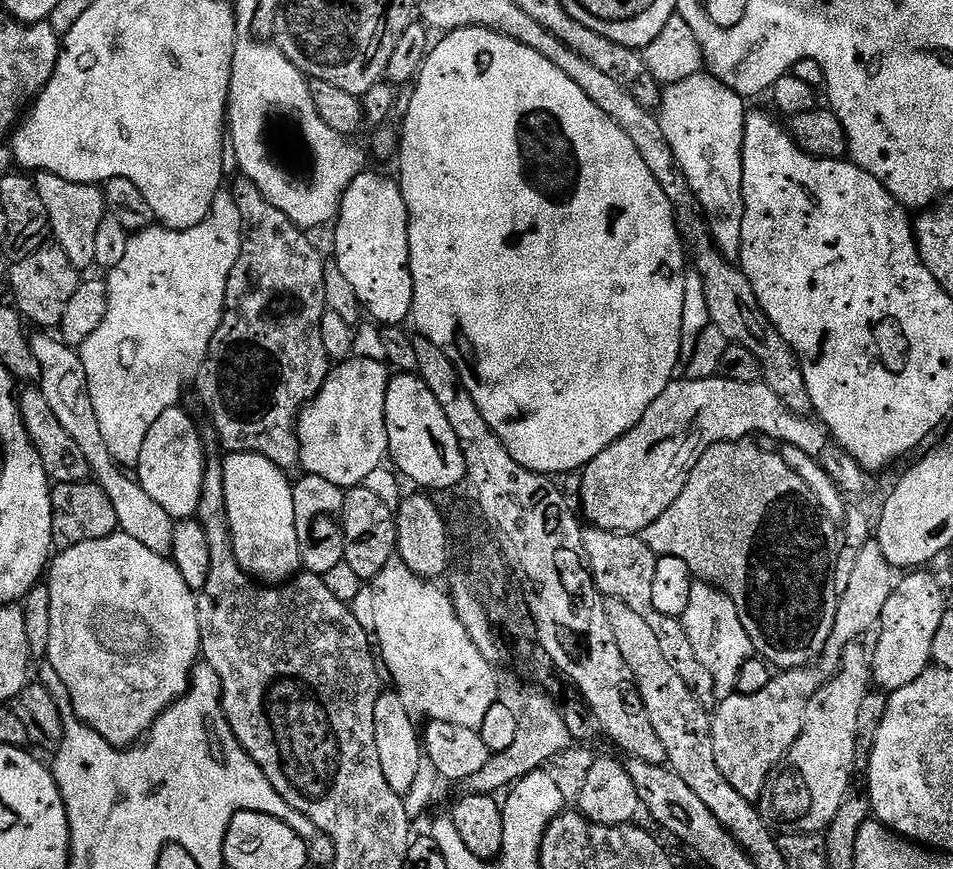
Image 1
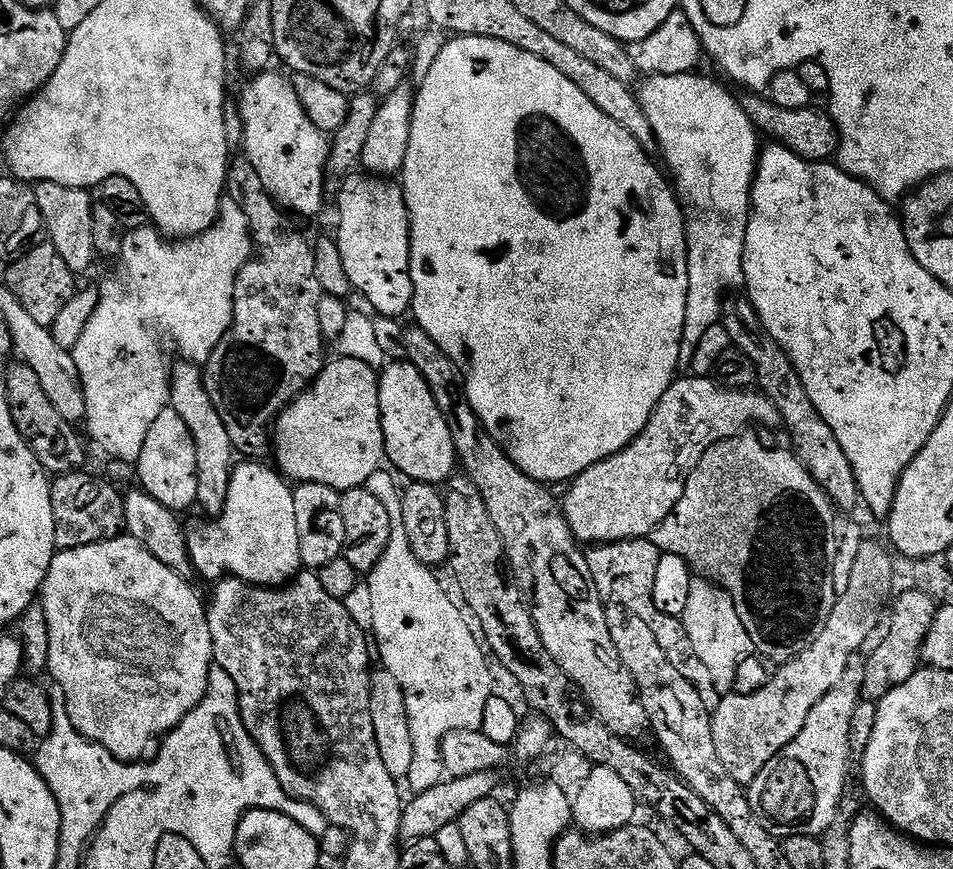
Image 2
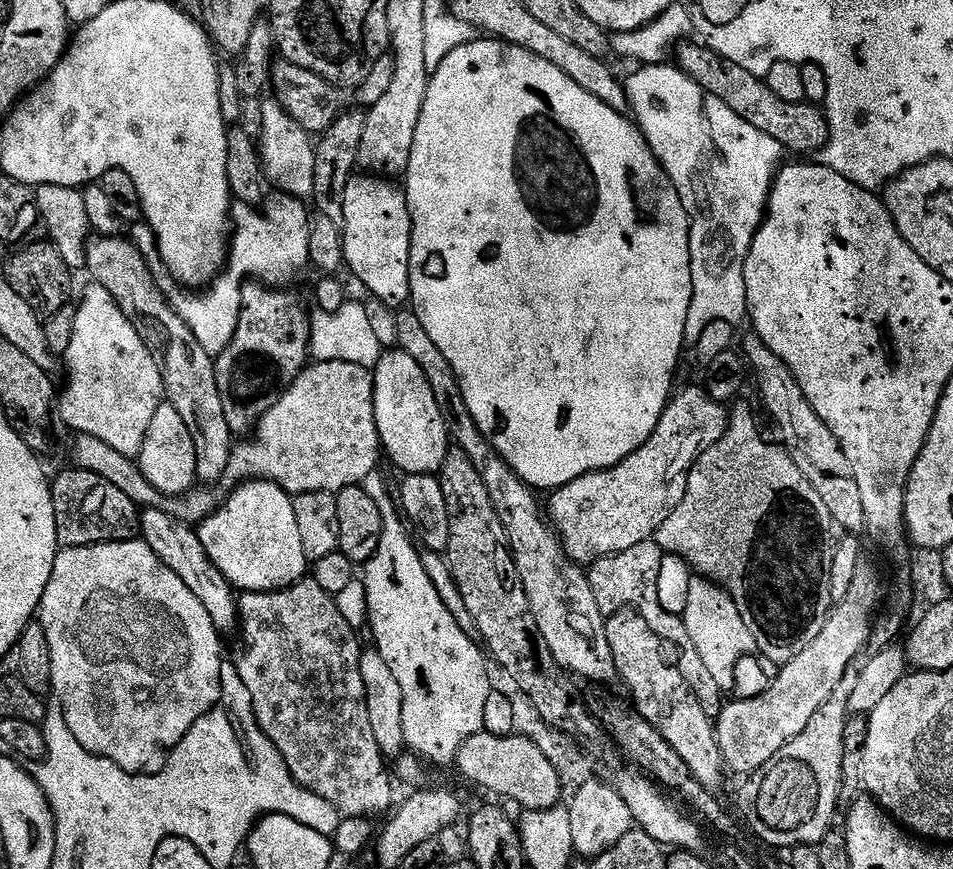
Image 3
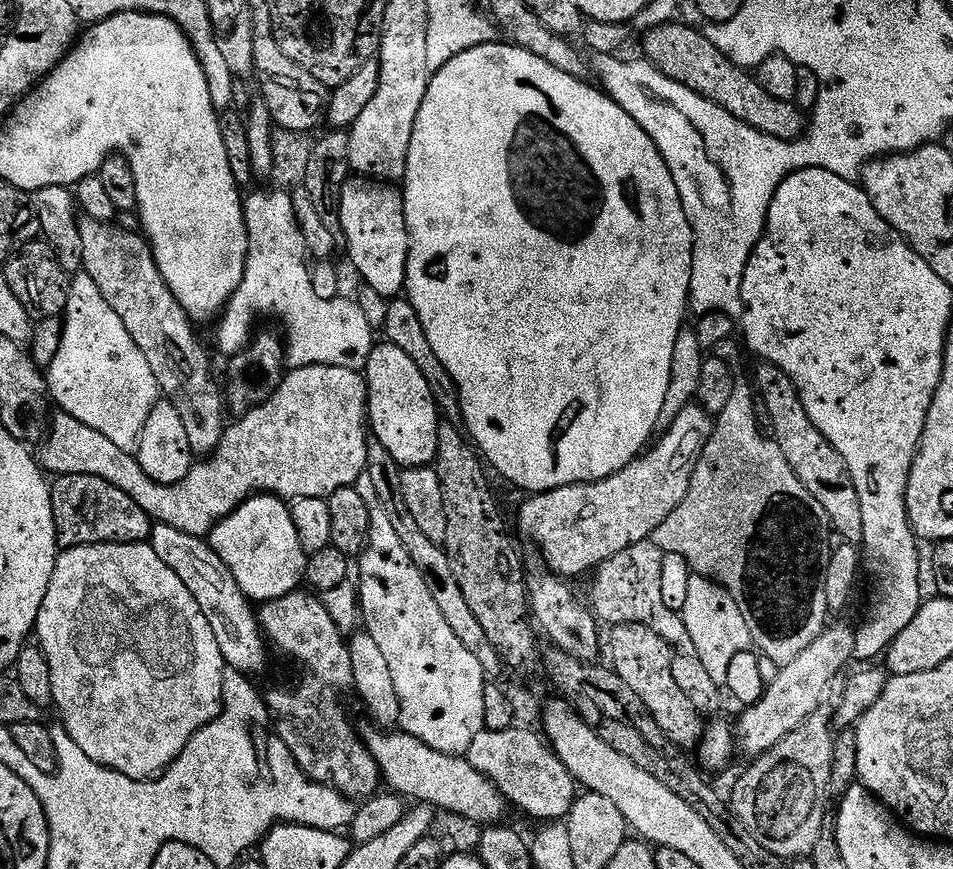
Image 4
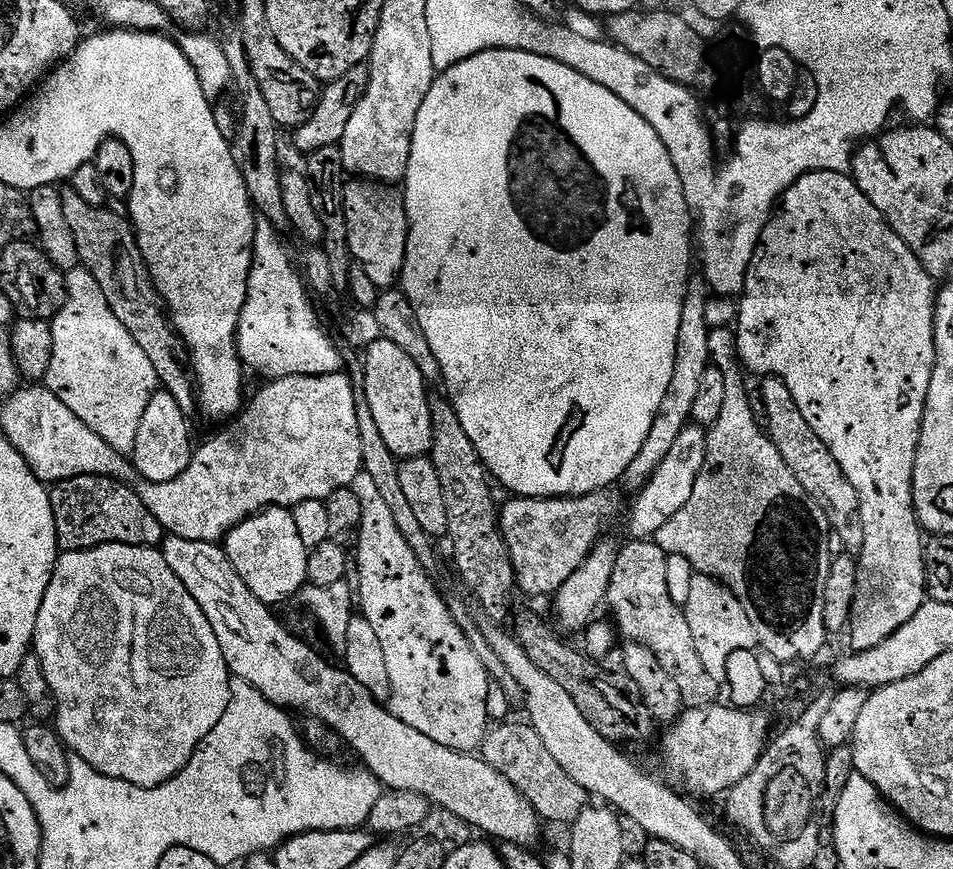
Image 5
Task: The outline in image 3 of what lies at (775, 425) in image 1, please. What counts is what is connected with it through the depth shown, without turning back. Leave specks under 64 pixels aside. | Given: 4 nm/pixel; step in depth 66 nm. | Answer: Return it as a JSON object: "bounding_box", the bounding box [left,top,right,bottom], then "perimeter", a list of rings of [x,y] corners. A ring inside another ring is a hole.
{"bounding_box":[546,386,730,566],"perimeter":[[[700,386],[684,388],[679,392],[680,389],[669,399],[668,407],[664,409],[654,434],[637,452],[630,454],[612,468],[591,472],[582,478],[574,478],[574,482],[555,489],[549,495],[552,497],[549,498],[548,504],[546,500],[547,519],[556,529],[556,535],[564,545],[565,554],[575,564],[589,566],[604,556],[629,550],[640,542],[653,539],[662,522],[666,522],[666,518],[670,518],[670,514],[678,510],[678,502],[682,502],[686,494],[686,482],[696,459],[711,444],[718,442],[722,434],[726,434],[730,412],[725,405],[710,398]]]}

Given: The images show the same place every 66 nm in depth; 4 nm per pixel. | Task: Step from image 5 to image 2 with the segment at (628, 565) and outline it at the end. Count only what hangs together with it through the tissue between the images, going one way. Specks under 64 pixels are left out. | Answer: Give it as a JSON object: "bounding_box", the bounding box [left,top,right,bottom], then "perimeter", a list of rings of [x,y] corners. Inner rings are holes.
{"bounding_box":[585,537,722,714],"perimeter":[[[647,537],[623,540],[620,543],[593,545],[585,553],[587,569],[590,570],[591,580],[600,600],[611,607],[625,608],[633,616],[640,618],[657,649],[671,662],[679,676],[698,690],[706,712],[714,714],[720,706],[722,694],[714,686],[711,673],[694,652],[683,619],[664,614],[654,603],[653,590],[661,555],[660,548],[654,546]]]}

